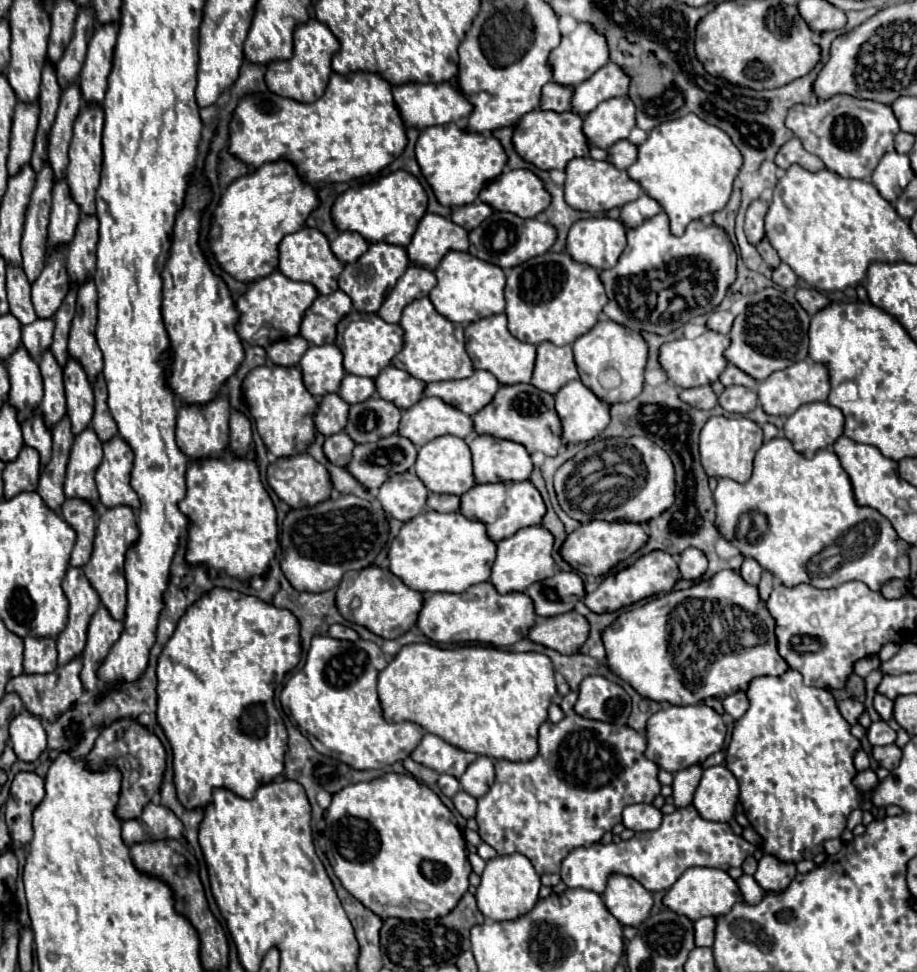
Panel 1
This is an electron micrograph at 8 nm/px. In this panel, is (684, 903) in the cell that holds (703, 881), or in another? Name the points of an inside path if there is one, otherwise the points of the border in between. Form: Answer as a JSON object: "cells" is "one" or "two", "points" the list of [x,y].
{"cells":"one","points":[[686,907]]}

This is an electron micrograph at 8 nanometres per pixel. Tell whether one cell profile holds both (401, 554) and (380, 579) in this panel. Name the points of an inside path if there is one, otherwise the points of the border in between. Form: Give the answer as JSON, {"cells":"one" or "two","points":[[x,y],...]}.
{"cells":"two","points":[[389,569],[396,576],[398,576],[398,578],[401,578],[406,583],[406,586],[409,586],[414,590],[418,590],[418,592],[425,593]]}

